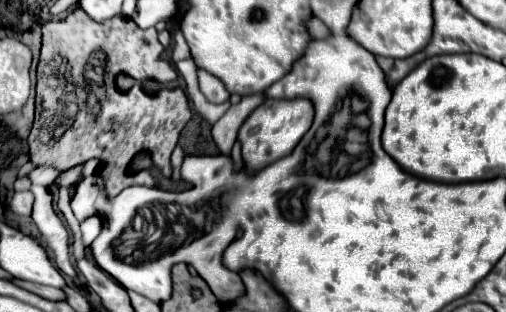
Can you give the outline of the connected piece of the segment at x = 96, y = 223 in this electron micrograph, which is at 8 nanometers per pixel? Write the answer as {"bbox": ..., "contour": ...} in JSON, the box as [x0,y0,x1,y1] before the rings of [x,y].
{"bbox":[80,216,102,246],"contour":[[[92,216],[92,218],[84,220],[80,224],[80,228],[82,228],[82,242],[84,242],[84,246],[90,246],[92,240],[98,236],[98,232],[102,228],[102,220],[98,216]]]}

